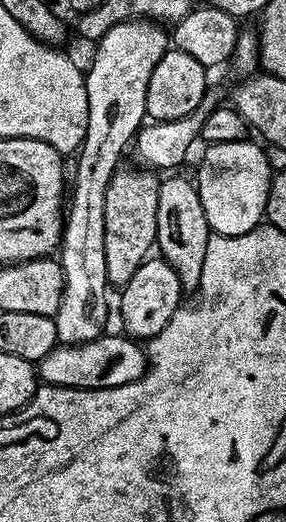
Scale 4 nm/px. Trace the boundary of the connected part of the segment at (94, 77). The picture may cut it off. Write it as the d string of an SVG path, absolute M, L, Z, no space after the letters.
M124 21L111 27L111 31L96 42L93 62L89 69L87 65L87 131L75 154L77 170L71 173L71 192L67 197L59 246L63 299L53 322L57 328L57 340L62 345L85 345L108 330L105 328L109 325L111 286L105 254L107 187L122 164L121 152L132 146L137 130L146 120L147 83L151 83L155 63L163 59L170 45L170 34L157 22Z

